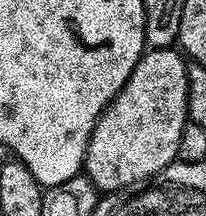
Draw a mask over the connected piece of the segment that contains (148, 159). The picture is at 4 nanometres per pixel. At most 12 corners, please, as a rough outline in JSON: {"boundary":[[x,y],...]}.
{"boundary":[[179,48],[148,49],[98,119],[83,172],[151,182],[188,120]]}

